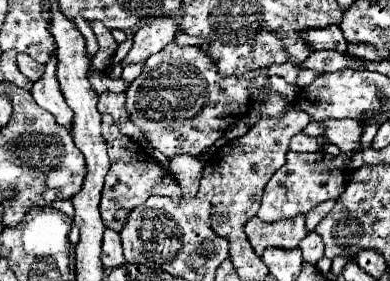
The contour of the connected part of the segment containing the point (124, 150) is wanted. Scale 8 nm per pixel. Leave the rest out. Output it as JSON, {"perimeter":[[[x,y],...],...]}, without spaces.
{"perimeter":[[[103,114],[103,138],[107,140],[107,154],[111,160],[101,196],[101,220],[105,228],[121,232],[129,212],[147,202],[149,196],[167,196],[171,200],[181,200],[179,184],[175,184],[175,178],[155,162],[151,150],[145,150],[135,140],[121,134],[109,114]]]}

